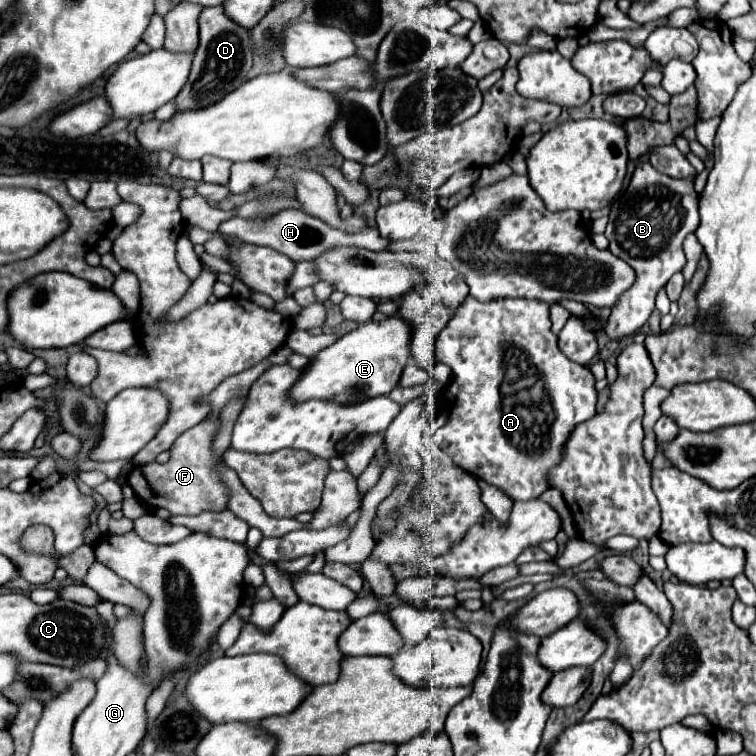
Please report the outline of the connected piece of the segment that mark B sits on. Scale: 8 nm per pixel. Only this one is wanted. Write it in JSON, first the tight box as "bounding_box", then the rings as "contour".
{"bounding_box":[605,163,699,341],"contour":[[[637,163],[629,187],[611,203],[611,213],[609,213],[609,223],[605,237],[609,239],[609,251],[629,263],[637,271],[637,281],[635,285],[617,301],[617,305],[611,309],[611,315],[605,323],[605,333],[609,341],[619,341],[623,337],[633,335],[637,329],[641,329],[651,313],[655,311],[655,295],[657,291],[671,279],[673,273],[681,271],[685,265],[685,255],[683,255],[683,239],[693,233],[699,227],[699,197],[697,191],[693,189],[693,179],[695,177],[685,177],[685,179],[675,179],[669,175],[663,175],[655,171],[649,163]]]}

